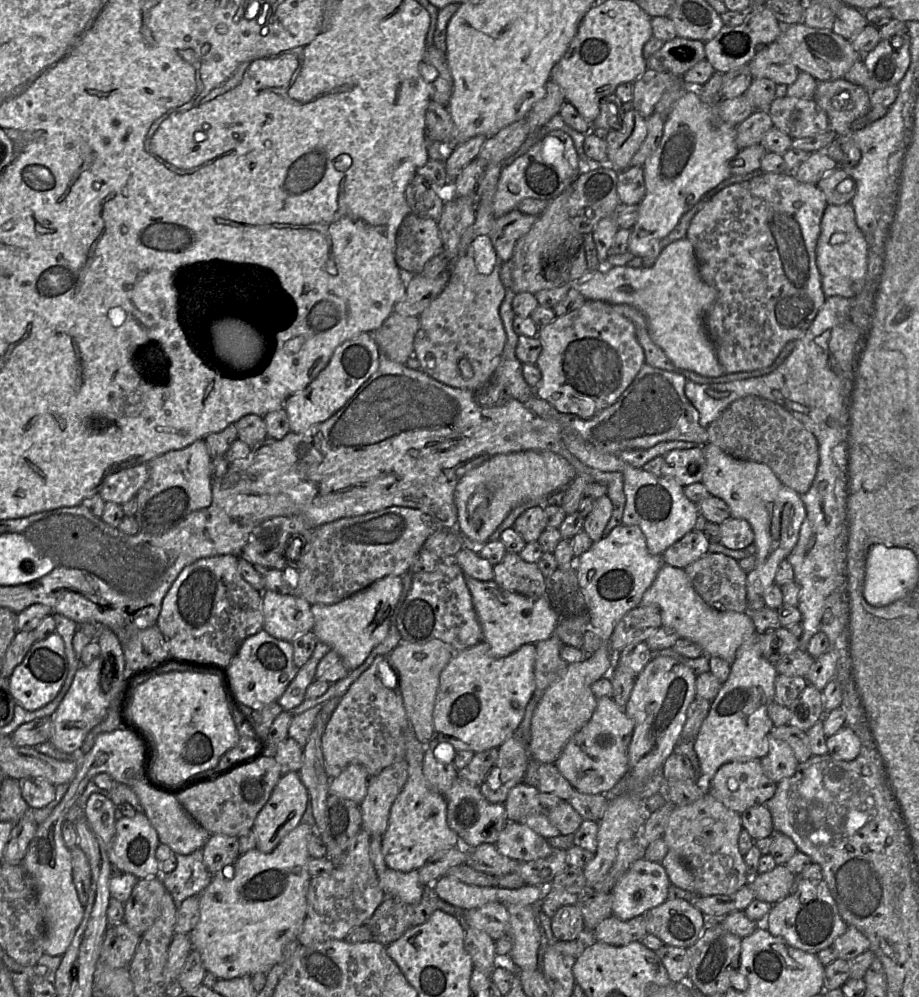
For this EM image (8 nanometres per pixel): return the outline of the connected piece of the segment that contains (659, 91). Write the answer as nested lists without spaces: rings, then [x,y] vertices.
[[[647,69],[634,84],[633,108],[644,118],[654,113],[655,106],[664,92],[670,88],[682,88],[683,76]]]

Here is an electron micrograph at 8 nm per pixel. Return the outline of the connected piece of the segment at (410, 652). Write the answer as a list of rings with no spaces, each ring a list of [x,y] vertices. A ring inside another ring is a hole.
[[[431,639],[424,643],[401,640],[389,654],[391,662],[398,671],[399,688],[406,713],[418,740],[423,744],[429,744],[434,737],[433,712],[440,683],[440,674],[454,653],[455,651],[449,644],[439,639]]]

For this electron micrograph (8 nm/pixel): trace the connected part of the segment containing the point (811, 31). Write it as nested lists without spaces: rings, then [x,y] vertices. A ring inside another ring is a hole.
[[[805,23],[780,24],[780,35],[777,42],[783,47],[792,63],[810,74],[817,81],[832,81],[844,78],[853,64],[862,58],[851,41],[836,34],[830,29],[811,28]]]

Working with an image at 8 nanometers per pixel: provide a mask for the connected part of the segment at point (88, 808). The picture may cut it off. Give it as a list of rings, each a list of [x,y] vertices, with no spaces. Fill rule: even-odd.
[[[99,793],[91,794],[84,807],[86,820],[107,852],[115,838],[116,808],[112,800]]]

